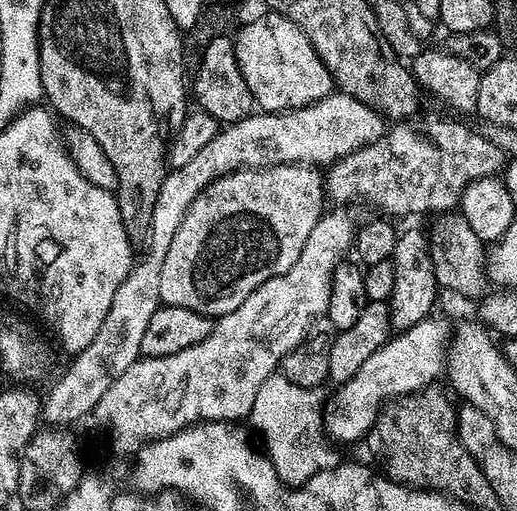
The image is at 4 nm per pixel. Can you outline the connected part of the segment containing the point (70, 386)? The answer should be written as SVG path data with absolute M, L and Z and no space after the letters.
M331 93L318 103L301 107L298 111L254 113L243 121L228 124L218 130L215 138L207 141L207 145L203 145L203 149L199 149L195 157L187 161L187 165L172 168L166 174L155 201L149 237L144 244L145 252L142 255L140 252L123 285L119 285L115 291L115 301L111 301L111 309L107 309L107 317L103 325L99 325L95 341L91 341L87 349L72 356L73 364L58 377L49 397L47 395L44 398L44 422L68 428L73 425L69 423L79 422L84 415L92 416L103 393L107 393L114 381L123 377L123 373L127 373L127 369L131 369L131 365L142 358L143 333L151 322L151 316L162 306L159 272L163 270L163 257L167 257L167 249L171 249L171 241L187 209L208 183L221 175L255 167L278 167L288 163L332 165L361 147L371 145L382 138L386 131L386 120L378 111L350 95Z

